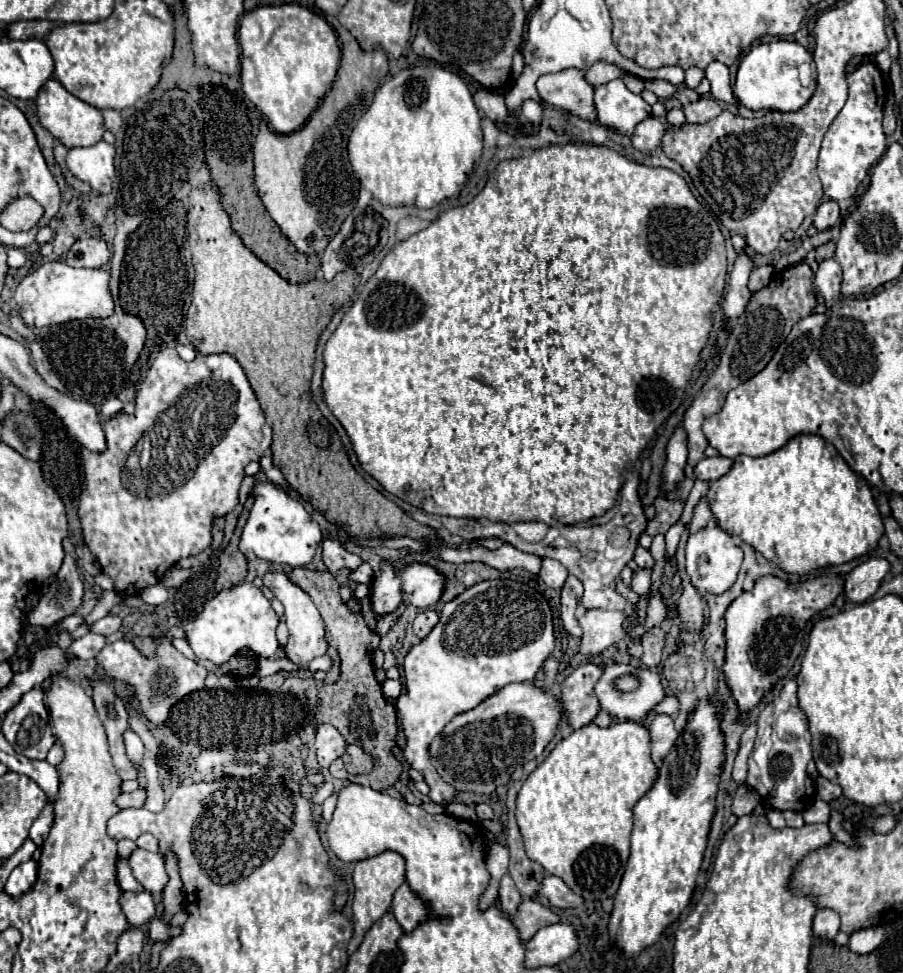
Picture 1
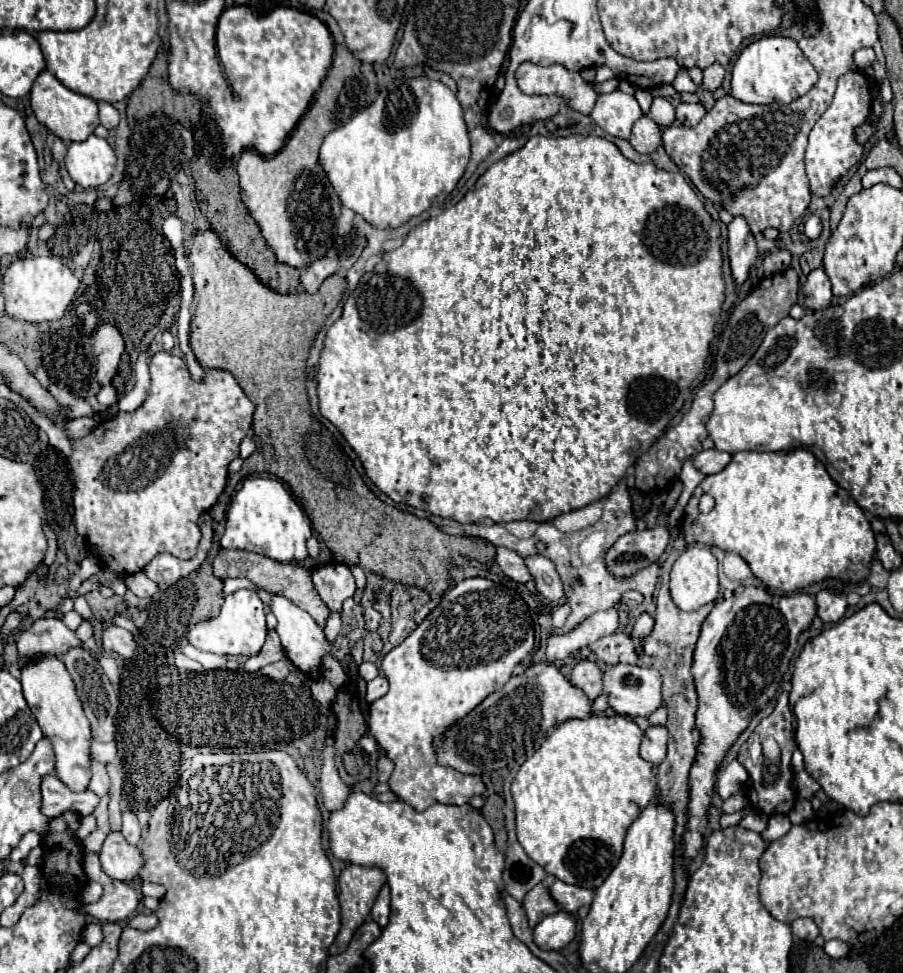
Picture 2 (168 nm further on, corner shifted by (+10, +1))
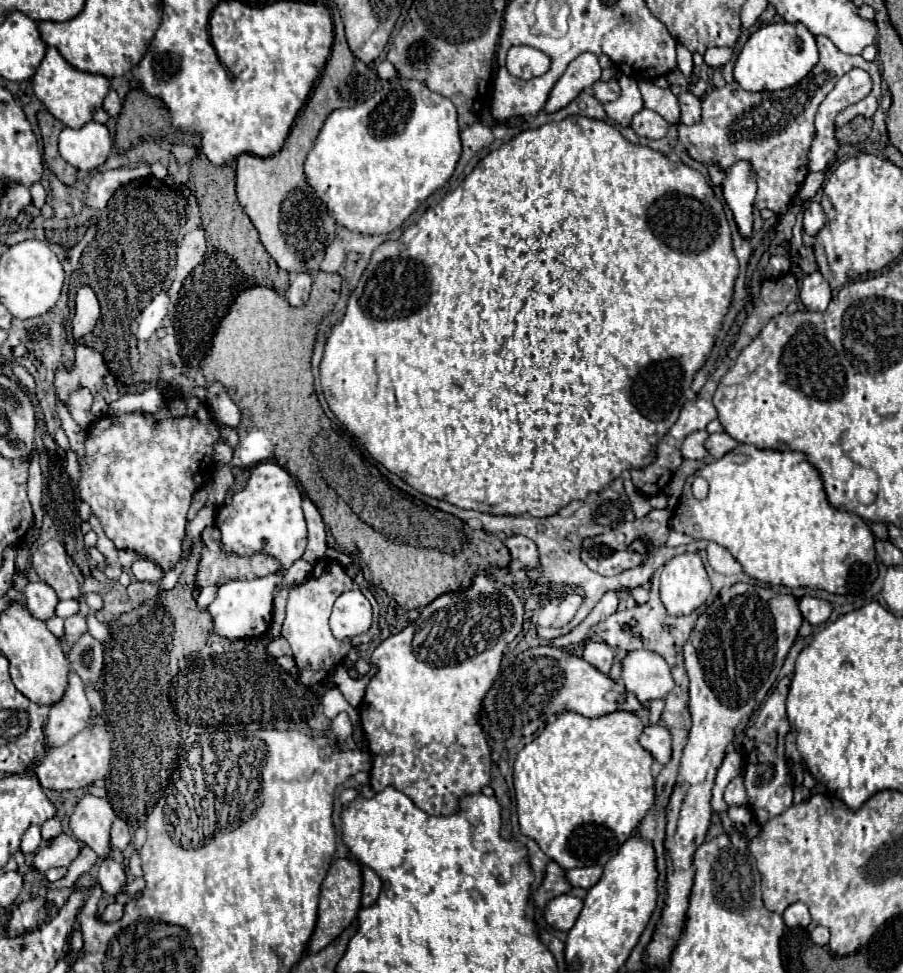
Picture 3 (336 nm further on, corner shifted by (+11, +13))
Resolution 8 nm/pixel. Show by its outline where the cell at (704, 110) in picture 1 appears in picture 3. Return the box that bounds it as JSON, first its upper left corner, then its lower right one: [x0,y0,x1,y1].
[679,92,701,124]

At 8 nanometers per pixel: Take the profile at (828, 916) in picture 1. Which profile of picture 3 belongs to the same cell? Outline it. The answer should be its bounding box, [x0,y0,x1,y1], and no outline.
[783,902,811,928]

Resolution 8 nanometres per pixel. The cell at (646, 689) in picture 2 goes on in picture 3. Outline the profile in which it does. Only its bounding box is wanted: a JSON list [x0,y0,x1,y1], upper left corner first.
[621,650,675,704]

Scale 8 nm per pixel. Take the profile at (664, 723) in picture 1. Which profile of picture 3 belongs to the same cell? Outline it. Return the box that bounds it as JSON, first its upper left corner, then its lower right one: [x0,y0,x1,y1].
[639,724,671,764]

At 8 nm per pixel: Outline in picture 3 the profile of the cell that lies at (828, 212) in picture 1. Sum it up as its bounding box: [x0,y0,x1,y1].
[803,202,825,236]

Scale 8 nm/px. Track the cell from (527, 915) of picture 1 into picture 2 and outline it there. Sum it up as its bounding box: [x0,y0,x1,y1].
[524,882,560,928]

